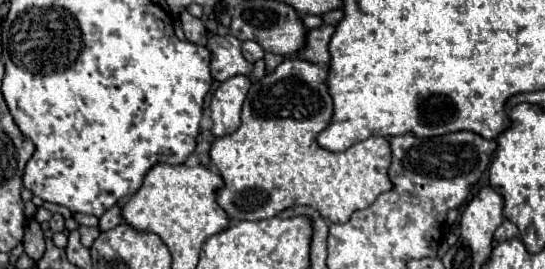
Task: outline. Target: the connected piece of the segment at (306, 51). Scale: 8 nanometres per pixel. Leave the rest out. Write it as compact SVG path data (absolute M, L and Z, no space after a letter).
M322 25L316 29L310 29L306 33L306 45L298 51L298 57L304 61L310 61L314 65L328 65L328 41L334 33L332 25Z

